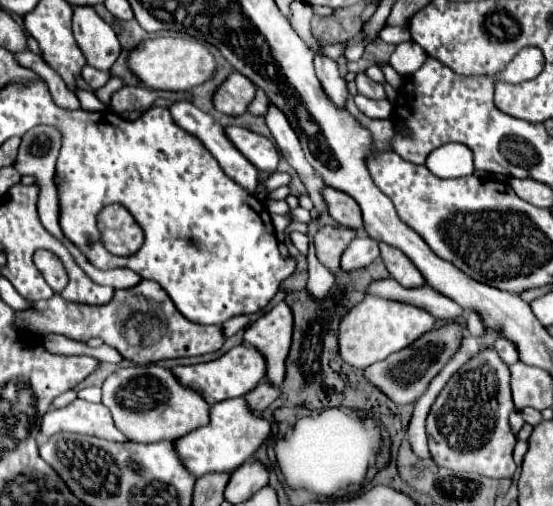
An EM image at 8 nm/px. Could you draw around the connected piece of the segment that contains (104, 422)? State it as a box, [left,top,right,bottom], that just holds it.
[41,399,126,441]

